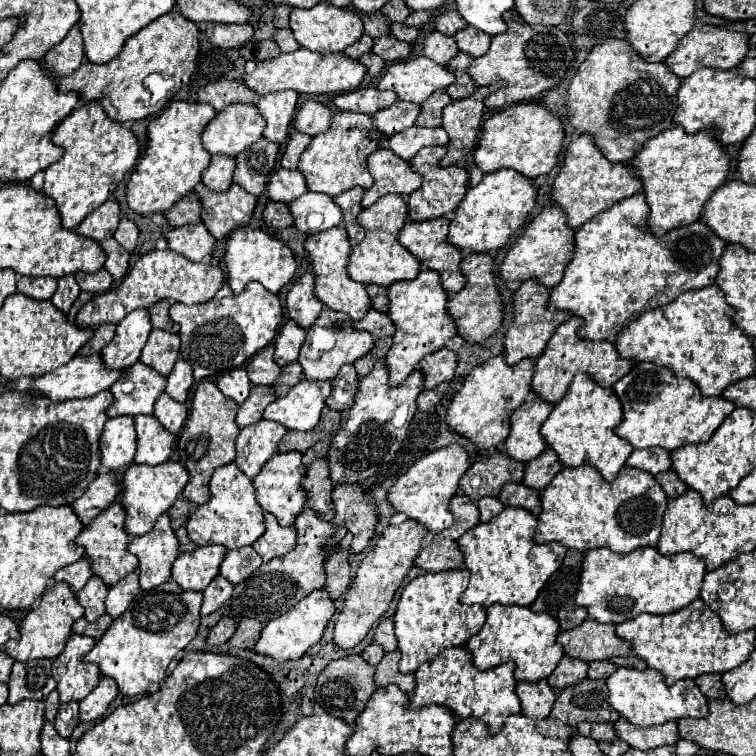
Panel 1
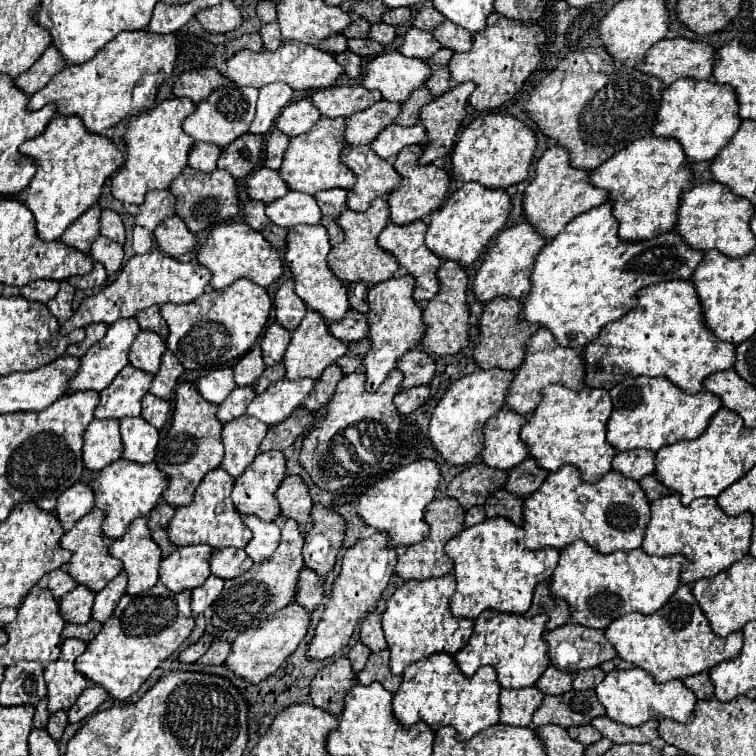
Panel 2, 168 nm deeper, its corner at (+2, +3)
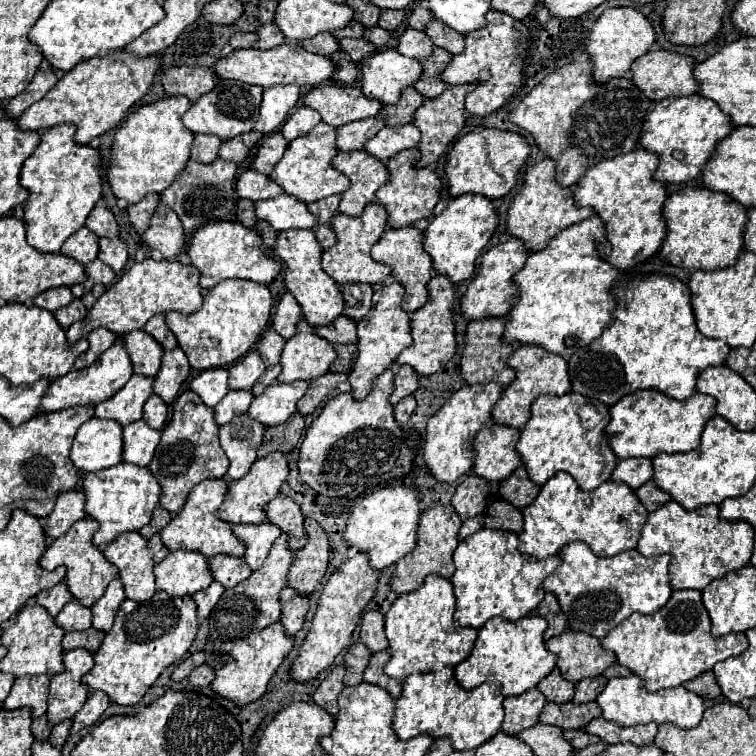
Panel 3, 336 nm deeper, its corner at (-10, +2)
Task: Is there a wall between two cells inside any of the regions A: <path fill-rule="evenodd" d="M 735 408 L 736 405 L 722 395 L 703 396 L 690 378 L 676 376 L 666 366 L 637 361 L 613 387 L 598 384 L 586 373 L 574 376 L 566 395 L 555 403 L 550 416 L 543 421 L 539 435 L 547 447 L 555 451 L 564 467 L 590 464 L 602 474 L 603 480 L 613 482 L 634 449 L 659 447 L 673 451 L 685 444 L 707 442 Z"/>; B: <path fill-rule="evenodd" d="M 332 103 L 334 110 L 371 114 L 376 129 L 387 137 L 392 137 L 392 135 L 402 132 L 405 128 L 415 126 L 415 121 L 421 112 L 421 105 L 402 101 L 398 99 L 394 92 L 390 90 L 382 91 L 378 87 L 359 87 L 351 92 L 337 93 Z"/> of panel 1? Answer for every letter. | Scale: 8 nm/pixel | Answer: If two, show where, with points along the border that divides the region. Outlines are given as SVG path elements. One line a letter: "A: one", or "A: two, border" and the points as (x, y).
A: two, border (613, 387), (614, 394), (621, 403), (622, 410), (622, 418), (613, 430), (634, 448)
B: two, border (399, 99), (385, 107), (372, 115)

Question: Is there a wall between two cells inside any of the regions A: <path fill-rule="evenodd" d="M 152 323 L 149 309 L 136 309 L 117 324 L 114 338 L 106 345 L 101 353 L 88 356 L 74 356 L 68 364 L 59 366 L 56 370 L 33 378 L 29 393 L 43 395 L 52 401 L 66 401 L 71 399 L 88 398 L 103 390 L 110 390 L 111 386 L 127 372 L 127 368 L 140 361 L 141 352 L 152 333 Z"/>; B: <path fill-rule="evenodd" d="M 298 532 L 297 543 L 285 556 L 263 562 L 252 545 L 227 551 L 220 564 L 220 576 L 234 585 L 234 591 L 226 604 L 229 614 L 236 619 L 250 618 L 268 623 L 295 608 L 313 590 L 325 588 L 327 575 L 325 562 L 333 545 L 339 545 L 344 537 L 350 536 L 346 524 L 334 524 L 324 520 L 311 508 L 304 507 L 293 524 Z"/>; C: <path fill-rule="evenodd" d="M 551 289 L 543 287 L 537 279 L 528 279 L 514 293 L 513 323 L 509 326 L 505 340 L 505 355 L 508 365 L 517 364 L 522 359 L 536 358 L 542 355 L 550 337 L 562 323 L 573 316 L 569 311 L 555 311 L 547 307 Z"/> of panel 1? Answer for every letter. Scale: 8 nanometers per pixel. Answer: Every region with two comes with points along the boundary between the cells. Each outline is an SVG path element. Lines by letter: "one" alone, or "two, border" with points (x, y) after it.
A: two, border (101, 353), (101, 360), (108, 367), (126, 369)
B: two, border (263, 563), (245, 580), (234, 585)
C: one

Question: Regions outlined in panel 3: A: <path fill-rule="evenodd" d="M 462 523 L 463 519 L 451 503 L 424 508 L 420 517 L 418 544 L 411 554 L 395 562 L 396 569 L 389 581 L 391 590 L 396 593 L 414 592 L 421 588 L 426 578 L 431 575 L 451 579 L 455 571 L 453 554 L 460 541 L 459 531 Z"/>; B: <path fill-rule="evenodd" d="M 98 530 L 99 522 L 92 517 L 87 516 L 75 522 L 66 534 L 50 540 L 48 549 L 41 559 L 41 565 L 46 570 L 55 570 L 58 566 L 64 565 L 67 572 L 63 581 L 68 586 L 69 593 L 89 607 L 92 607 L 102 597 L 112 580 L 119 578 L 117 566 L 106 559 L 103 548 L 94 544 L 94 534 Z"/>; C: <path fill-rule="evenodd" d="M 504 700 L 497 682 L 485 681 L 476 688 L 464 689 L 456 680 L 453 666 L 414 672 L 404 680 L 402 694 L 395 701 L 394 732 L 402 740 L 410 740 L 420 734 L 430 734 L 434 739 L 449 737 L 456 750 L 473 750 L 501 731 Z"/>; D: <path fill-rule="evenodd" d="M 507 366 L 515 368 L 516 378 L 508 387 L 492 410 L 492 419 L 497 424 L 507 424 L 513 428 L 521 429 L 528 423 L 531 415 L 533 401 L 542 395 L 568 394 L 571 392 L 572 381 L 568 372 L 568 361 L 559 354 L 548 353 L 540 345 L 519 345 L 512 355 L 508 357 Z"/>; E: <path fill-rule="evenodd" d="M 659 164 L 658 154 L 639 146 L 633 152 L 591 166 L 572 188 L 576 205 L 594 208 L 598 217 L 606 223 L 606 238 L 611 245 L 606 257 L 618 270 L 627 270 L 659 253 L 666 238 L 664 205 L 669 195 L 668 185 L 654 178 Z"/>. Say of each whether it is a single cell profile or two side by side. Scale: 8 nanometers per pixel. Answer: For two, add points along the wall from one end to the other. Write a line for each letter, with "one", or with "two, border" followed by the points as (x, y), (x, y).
A: one
B: one
C: one
D: one
E: one

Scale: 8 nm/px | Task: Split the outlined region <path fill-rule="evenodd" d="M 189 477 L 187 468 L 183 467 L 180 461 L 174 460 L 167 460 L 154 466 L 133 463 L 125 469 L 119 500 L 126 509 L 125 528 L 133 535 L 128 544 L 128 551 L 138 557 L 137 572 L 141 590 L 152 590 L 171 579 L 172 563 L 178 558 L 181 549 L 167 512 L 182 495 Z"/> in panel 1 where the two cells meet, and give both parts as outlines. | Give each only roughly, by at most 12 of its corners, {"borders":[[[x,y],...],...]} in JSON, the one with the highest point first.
{"borders":[[[133,463],[119,500],[129,534],[150,532],[188,484],[183,464]],[[168,513],[132,537],[141,590],[171,579],[181,549]]]}

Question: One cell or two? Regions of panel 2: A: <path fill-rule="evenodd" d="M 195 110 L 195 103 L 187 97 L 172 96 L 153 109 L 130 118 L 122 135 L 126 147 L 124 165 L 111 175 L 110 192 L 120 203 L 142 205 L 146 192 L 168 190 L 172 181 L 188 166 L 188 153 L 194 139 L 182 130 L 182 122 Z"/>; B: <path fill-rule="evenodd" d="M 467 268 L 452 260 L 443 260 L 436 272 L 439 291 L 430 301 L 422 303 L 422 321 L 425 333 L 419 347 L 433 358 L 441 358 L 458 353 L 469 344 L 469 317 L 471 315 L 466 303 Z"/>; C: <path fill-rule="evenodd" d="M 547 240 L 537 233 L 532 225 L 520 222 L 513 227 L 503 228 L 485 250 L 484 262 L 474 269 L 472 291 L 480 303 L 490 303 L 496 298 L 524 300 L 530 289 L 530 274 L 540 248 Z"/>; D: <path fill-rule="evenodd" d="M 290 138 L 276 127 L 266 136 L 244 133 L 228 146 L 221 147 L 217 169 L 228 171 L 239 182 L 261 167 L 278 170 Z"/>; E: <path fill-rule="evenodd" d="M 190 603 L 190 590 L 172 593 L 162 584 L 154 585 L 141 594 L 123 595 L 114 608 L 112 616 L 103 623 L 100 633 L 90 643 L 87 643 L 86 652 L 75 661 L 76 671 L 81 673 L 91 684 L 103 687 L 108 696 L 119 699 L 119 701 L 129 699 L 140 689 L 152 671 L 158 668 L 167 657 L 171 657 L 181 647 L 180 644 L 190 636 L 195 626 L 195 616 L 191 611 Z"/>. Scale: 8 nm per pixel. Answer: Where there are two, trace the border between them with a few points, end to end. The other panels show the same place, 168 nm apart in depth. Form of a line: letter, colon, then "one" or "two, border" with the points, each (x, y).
A: one
B: one
C: one
D: two, border (266, 136), (263, 140), (263, 166)
E: one

